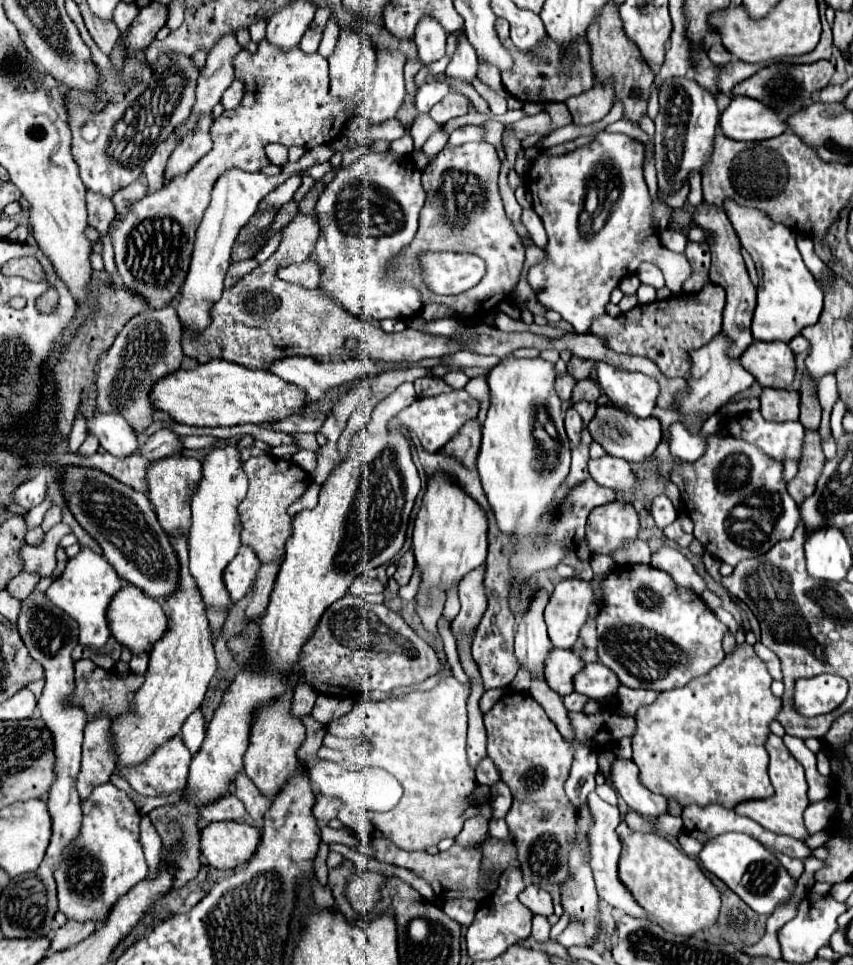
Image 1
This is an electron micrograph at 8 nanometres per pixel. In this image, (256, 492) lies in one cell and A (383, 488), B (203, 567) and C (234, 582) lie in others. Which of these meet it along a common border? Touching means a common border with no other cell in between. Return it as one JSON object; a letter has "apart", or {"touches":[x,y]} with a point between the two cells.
{"A":{"touches":[287,539]},"B":{"touches":[241,501]},"C":{"touches":[253,550]}}

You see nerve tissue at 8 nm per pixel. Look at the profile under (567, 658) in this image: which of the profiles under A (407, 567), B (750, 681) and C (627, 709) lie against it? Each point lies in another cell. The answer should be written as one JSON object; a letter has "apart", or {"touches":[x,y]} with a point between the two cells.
{"A":"apart","B":"apart","C":"apart"}

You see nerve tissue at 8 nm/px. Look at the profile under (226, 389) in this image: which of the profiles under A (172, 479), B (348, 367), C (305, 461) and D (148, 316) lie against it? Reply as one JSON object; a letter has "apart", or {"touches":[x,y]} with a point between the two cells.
{"A":"apart","B":{"touches":[291,383]},"C":"apart","D":{"touches":[152,386]}}

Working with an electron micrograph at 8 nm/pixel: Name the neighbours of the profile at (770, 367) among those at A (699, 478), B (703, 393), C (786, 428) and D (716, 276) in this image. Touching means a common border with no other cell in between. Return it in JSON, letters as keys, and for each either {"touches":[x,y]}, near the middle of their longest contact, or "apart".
{"A":"apart","B":{"touches":[746,369]},"C":"apart","D":{"touches":[744,350]}}

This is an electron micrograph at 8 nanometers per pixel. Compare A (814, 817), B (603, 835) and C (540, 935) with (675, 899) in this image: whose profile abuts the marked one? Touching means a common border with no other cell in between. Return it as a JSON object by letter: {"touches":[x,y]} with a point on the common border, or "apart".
{"A":"apart","B":{"touches":[619,875]},"C":"apart"}

